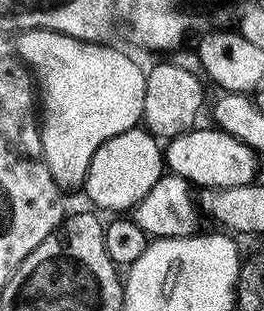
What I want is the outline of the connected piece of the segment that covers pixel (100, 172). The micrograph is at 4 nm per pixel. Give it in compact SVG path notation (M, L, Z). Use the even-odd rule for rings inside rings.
M140 126L110 138L98 146L92 155L88 172L84 175L82 192L97 204L97 209L105 208L112 212L108 214L124 214L135 208L136 203L150 192L150 186L154 186L162 175L162 150L156 144L157 137Z

